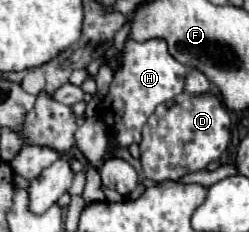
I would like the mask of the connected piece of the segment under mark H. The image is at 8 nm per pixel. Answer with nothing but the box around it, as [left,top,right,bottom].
[104,40,186,148]

